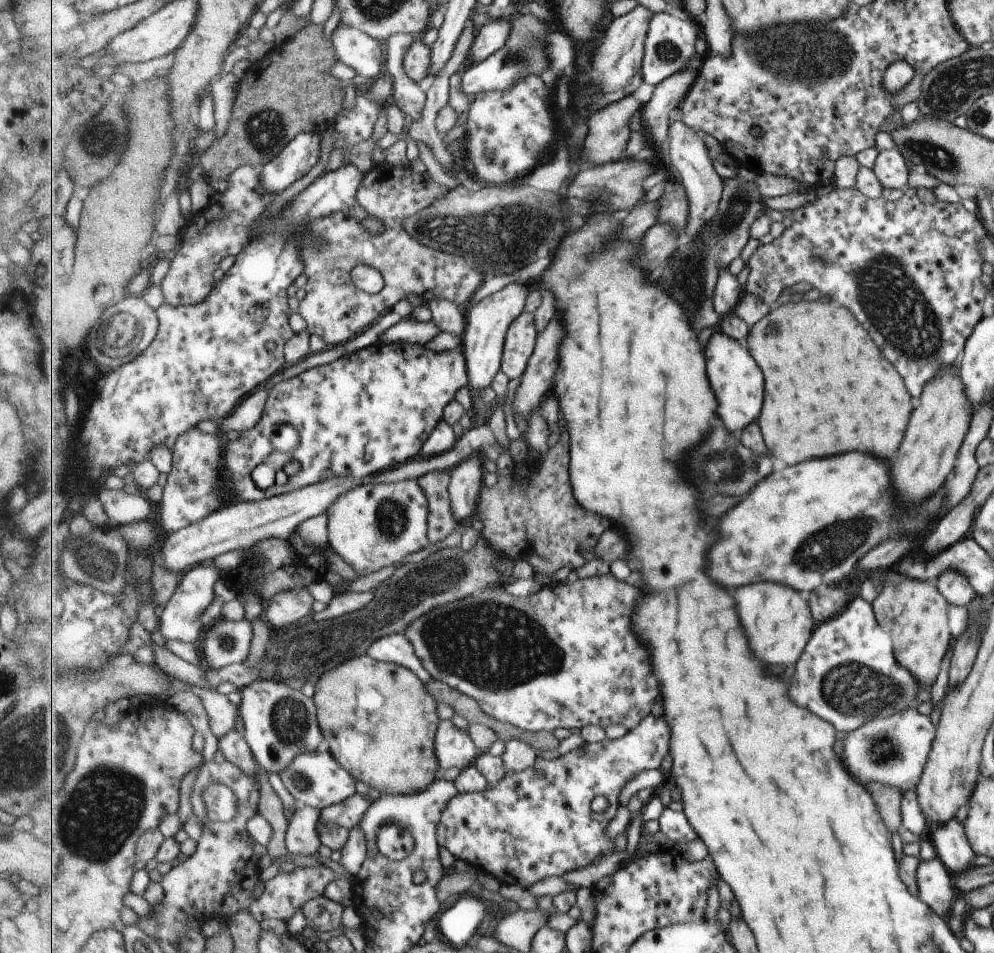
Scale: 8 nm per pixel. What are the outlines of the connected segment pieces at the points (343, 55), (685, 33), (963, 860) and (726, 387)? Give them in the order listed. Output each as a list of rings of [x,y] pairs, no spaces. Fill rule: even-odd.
[[[338,23],[331,39],[339,62],[353,67],[356,74],[364,78],[376,80],[380,76],[386,56],[385,45],[373,35],[359,27]]]
[[[666,10],[657,13],[650,24],[646,51],[644,54],[644,80],[653,86],[663,83],[665,79],[673,76],[673,73],[684,69],[690,60],[697,55],[696,44],[702,36],[699,22],[693,22],[690,16],[676,14],[674,11]]]
[[[955,817],[948,818],[946,823],[935,825],[931,832],[929,841],[932,843],[936,852],[936,857],[944,864],[944,867],[949,871],[949,874],[958,873],[963,869],[971,866],[971,858],[975,856],[974,852],[969,848],[962,822],[959,822]]]
[[[718,329],[712,336],[707,346],[709,380],[713,380],[713,390],[721,400],[721,412],[719,412],[721,420],[731,432],[737,432],[747,428],[753,420],[759,418],[765,396],[765,378],[746,342],[734,339]]]

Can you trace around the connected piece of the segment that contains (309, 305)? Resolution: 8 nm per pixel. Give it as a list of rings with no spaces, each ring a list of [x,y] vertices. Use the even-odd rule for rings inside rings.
[[[375,164],[367,172],[357,198],[370,215],[386,224],[386,231],[373,234],[361,226],[352,215],[334,212],[311,221],[300,236],[300,257],[307,276],[306,295],[300,302],[299,314],[311,334],[324,338],[326,344],[344,345],[355,336],[371,328],[379,316],[389,312],[407,294],[416,294],[431,302],[445,297],[465,308],[477,289],[485,282],[479,269],[463,257],[437,250],[421,242],[404,230],[405,216],[413,216],[427,208],[435,198],[444,197],[449,190],[432,180],[428,173],[418,173],[411,166]],[[359,265],[379,269],[386,285],[377,294],[361,290],[352,279],[354,268]]]

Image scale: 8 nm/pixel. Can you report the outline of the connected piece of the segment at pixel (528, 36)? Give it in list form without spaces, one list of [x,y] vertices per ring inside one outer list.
[[[516,3],[513,10],[514,12],[511,13],[513,30],[507,44],[484,61],[471,64],[469,69],[463,73],[461,88],[467,96],[475,98],[485,91],[511,88],[521,77],[527,74],[541,74],[545,68],[549,68],[549,60],[543,48],[547,26],[539,18],[529,14],[529,10],[523,3]]]

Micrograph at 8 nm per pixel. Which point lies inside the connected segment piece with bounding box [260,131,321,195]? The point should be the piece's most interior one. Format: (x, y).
(299, 157)

